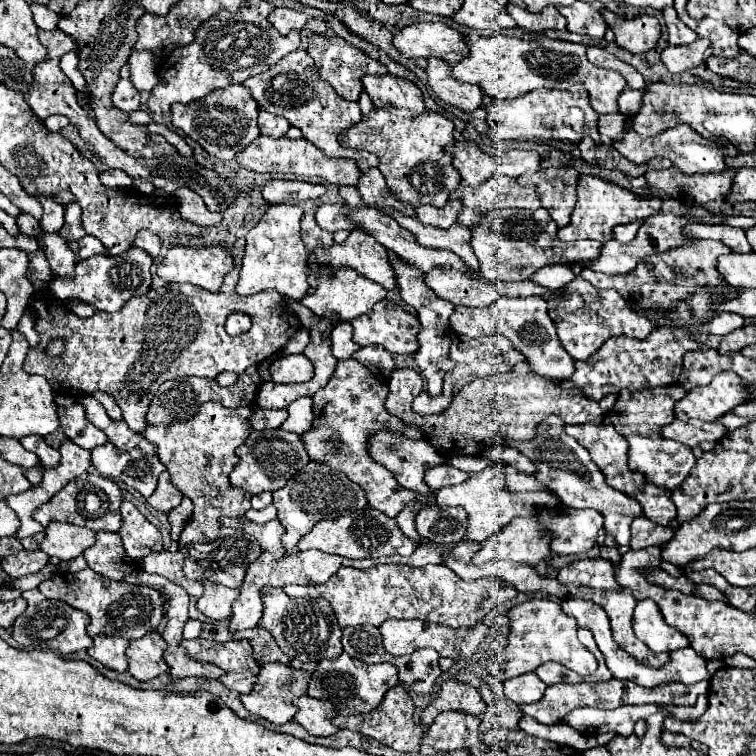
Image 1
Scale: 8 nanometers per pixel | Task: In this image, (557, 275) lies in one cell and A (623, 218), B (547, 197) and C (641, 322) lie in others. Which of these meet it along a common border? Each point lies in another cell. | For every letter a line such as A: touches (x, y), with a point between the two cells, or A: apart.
A: apart
B: apart
C: touches (562, 286)

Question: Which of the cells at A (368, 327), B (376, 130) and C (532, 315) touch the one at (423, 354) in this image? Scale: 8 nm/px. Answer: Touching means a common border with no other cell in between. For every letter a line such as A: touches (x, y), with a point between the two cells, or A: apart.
A: touches (418, 321)
B: apart
C: touches (452, 314)

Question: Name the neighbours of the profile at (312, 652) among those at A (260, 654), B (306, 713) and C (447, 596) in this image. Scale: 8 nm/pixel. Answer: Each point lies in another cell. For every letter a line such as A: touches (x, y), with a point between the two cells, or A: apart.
A: touches (276, 642)
B: apart
C: touches (317, 597)

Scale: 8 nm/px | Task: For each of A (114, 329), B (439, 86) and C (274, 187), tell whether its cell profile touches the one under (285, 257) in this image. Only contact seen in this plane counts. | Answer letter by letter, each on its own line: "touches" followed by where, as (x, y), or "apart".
A: touches (256, 292)
B: apart
C: touches (278, 204)

